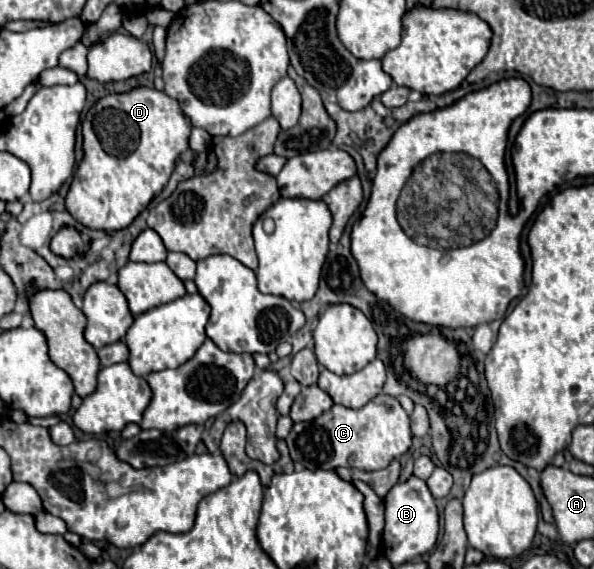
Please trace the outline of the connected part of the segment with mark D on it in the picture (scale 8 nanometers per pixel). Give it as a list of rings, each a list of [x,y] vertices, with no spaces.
[[[139,86],[125,94],[109,94],[101,98],[87,112],[81,126],[83,126],[85,156],[74,172],[71,190],[67,192],[65,200],[67,210],[75,220],[79,220],[83,226],[91,230],[105,230],[105,232],[123,230],[139,216],[141,210],[147,208],[153,196],[157,196],[167,184],[179,154],[189,148],[191,124],[171,96],[155,88]]]

